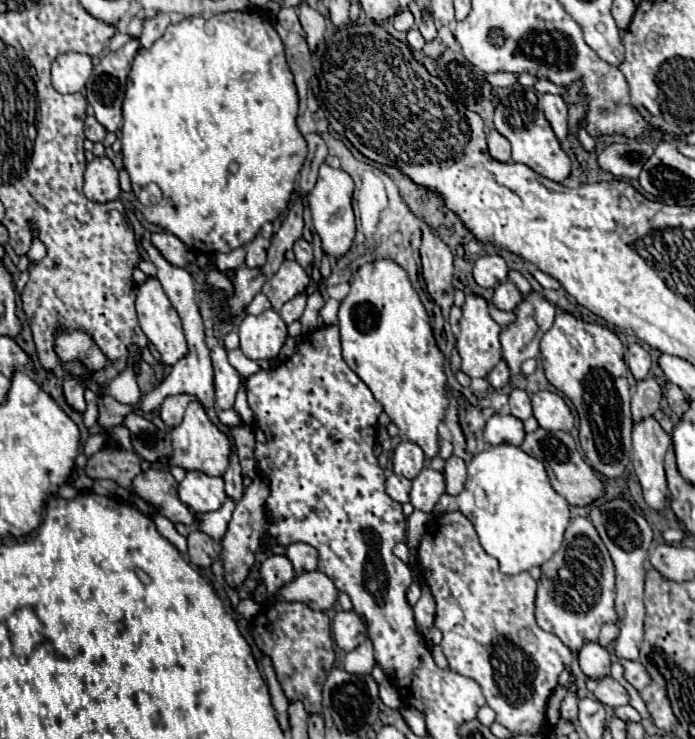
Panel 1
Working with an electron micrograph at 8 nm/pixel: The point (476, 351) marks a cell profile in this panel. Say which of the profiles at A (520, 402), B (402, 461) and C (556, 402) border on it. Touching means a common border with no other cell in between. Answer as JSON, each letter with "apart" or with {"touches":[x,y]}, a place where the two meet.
{"A":"apart","B":"apart","C":"apart"}

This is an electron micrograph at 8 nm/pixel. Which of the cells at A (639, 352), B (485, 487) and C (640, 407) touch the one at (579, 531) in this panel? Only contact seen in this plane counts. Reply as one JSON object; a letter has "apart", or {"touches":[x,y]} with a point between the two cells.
{"A":"apart","B":{"touches":[560,545]},"C":"apart"}

